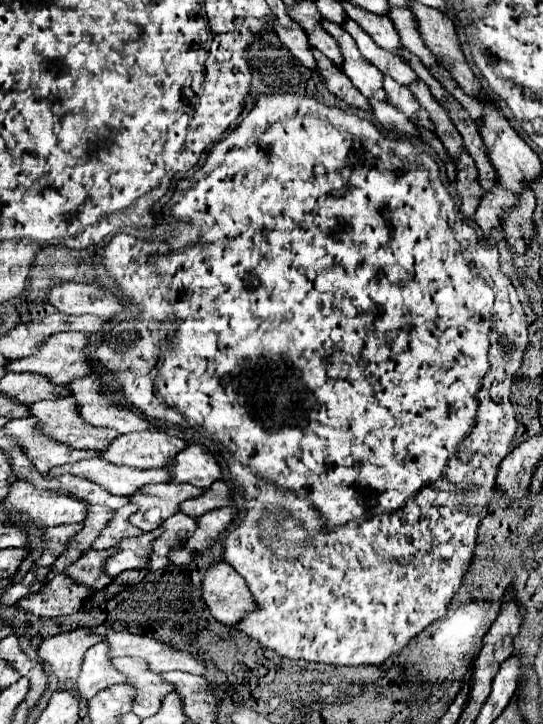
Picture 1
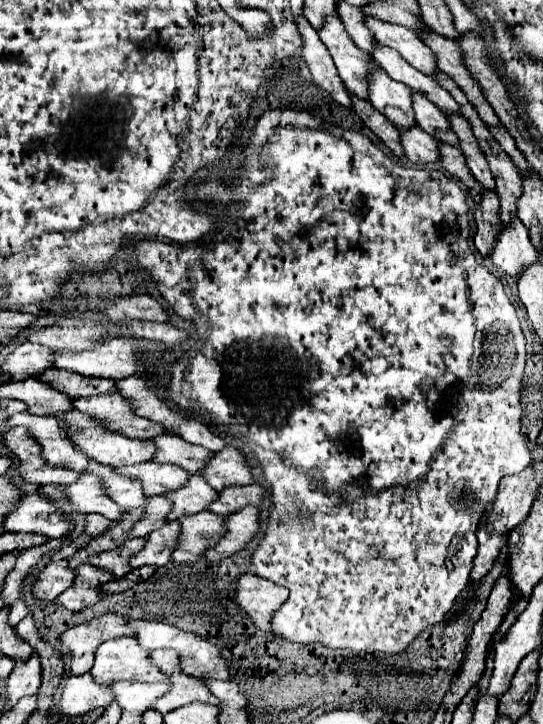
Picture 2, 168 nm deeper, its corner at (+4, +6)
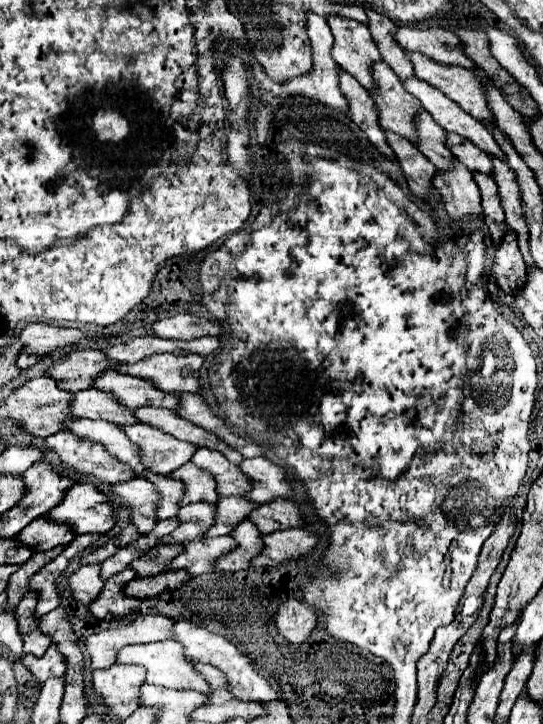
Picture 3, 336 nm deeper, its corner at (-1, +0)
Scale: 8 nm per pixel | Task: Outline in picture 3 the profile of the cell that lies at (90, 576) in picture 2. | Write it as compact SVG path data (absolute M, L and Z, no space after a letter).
M131 568L119 572L117 576L111 576L103 586L101 596L89 606L93 616L99 618L99 620L113 620L113 618L127 616L127 614L135 612L139 608L141 600L131 598L123 592L127 582L133 580L133 578L137 578L137 574Z

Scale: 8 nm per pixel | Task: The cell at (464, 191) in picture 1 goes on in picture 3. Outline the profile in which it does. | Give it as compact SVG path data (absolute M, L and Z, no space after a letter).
M513 234L505 236L507 240L497 246L495 252L495 268L493 268L493 280L499 290L513 294L515 288L521 288L527 284L527 268L523 262L523 256L517 246L517 238Z

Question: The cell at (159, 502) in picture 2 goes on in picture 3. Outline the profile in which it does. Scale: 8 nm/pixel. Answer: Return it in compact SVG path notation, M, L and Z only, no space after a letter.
M205 502L181 506L177 516L181 520L181 526L173 534L165 536L163 542L183 544L183 542L191 542L191 540L201 540L205 536L205 532L215 524L215 506L205 504Z

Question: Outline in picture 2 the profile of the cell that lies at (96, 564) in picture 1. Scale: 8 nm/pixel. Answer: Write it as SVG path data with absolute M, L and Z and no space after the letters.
M132 538L132 540L126 540L122 542L120 546L108 550L108 552L102 552L102 554L94 554L92 558L88 558L88 564L90 566L96 566L96 568L102 568L102 570L108 570L110 574L114 574L114 578L122 578L124 574L128 574L128 558L140 550L140 546L144 546L144 538Z

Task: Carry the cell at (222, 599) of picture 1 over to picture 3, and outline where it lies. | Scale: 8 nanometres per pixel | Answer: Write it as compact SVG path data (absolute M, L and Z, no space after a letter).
M289 598L281 602L281 608L275 616L277 630L295 644L303 644L309 640L311 632L317 626L317 616L311 612L309 606L299 602L297 598Z

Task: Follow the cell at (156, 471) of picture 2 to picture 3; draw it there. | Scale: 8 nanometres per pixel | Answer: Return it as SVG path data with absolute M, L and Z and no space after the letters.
M187 462L185 466L181 466L179 470L175 470L169 476L181 478L185 482L185 496L181 500L183 506L193 504L193 502L215 504L219 500L217 482L215 482L213 474L209 470L205 470L205 468L197 468L195 464Z

